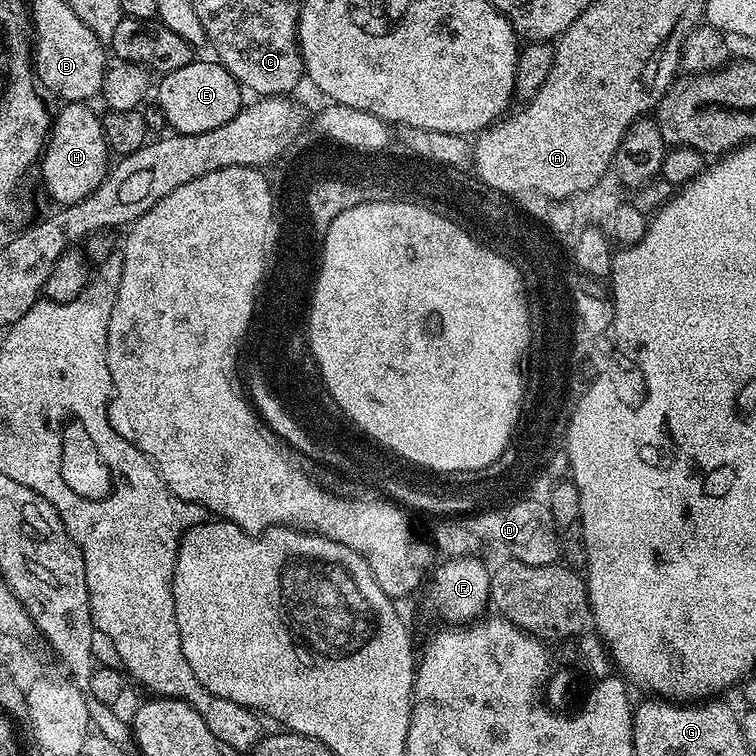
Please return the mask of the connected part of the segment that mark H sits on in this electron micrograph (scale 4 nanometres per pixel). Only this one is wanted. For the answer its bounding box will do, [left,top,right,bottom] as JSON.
[38,102,110,206]

